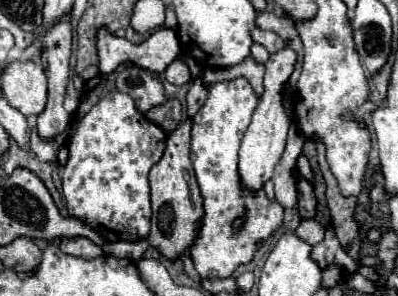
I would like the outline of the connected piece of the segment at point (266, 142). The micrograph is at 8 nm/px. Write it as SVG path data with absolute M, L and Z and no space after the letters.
M284 45L284 49L276 51L270 55L270 59L266 61L266 73L264 73L264 93L260 97L260 103L252 115L252 123L242 139L240 145L240 177L242 177L242 185L248 189L260 189L274 171L274 165L278 163L278 159L284 153L284 145L286 145L286 135L288 135L288 117L284 113L284 85L288 83L294 65L296 65L296 51L288 45Z

